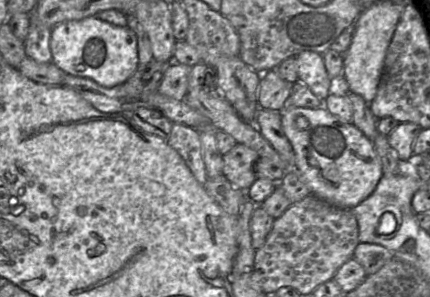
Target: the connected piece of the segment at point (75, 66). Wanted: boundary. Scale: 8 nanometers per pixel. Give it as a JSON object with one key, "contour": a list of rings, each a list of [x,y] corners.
{"contour":[[[95,16],[55,25],[49,46],[52,62],[66,74],[89,78],[108,88],[124,83],[139,64],[135,32],[127,26],[117,26]]]}

